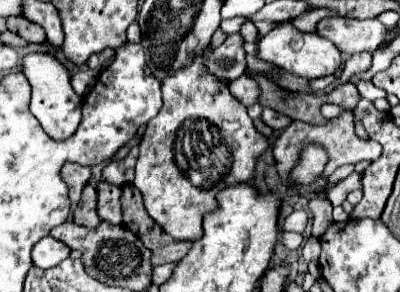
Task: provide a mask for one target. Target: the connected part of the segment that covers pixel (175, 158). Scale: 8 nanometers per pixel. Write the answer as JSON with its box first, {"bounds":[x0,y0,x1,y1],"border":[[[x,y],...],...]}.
{"bounds":[134,46,268,240],"border":[[[212,46],[164,76],[164,104],[158,116],[148,122],[140,140],[134,186],[144,198],[148,216],[174,240],[200,240],[204,214],[214,212],[218,206],[216,194],[224,188],[252,182],[258,156],[268,150],[268,138],[254,128],[246,106],[230,94],[228,82],[216,80],[204,68],[210,56]]]}

